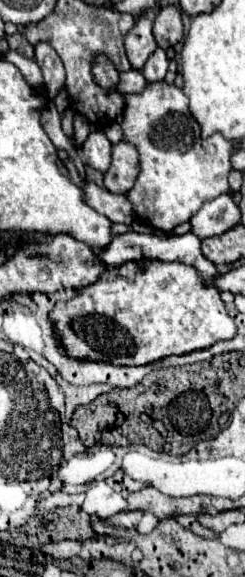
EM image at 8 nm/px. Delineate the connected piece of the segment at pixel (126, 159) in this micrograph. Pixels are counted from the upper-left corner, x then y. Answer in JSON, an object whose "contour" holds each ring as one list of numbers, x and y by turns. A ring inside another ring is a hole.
{"contour":[[121,140,113,144,111,166,105,172,105,188,113,194,125,194,131,190,139,174,139,158,135,146]]}

